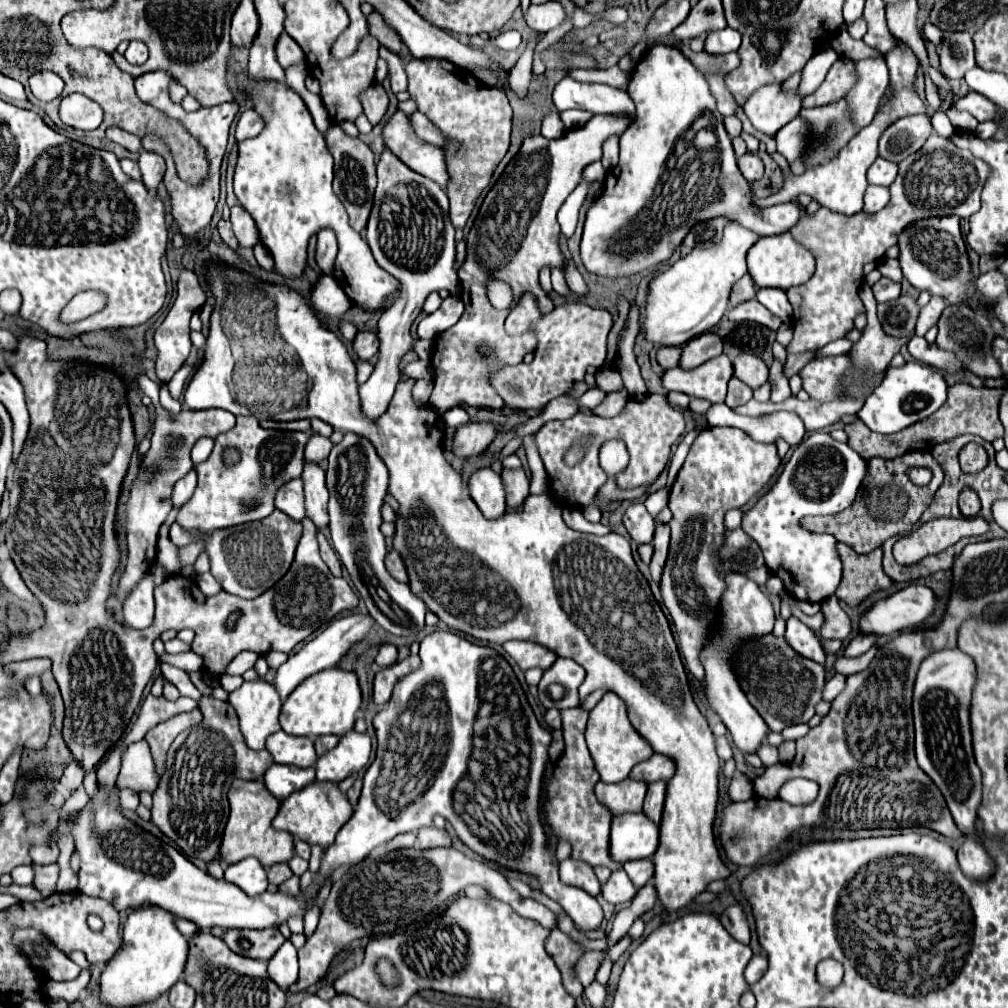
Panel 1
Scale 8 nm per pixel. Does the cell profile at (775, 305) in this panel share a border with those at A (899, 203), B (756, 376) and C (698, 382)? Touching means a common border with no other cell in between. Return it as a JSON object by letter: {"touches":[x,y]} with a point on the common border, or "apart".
{"A":{"touches":[790,303]},"B":"apart","C":"apart"}

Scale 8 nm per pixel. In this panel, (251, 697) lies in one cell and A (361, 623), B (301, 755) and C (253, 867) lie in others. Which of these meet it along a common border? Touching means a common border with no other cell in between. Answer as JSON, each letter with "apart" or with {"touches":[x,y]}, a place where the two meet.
{"A":{"touches":[277,691]},"B":{"touches":[269,735]},"C":"apart"}

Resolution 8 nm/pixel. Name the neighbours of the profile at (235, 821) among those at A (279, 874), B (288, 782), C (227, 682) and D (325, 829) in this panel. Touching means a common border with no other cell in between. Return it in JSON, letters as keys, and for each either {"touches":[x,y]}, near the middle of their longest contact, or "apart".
{"A":{"touches":[277,862]},"B":{"touches":[270,791]},"C":"apart","D":{"touches":[280,829]}}

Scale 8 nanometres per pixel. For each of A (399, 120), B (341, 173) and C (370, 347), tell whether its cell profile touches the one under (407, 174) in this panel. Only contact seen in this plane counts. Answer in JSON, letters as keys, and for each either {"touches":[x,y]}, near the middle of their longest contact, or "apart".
{"A":{"touches":[415,170]},"B":{"touches":[372,198]},"C":{"touches":[379,341]}}

